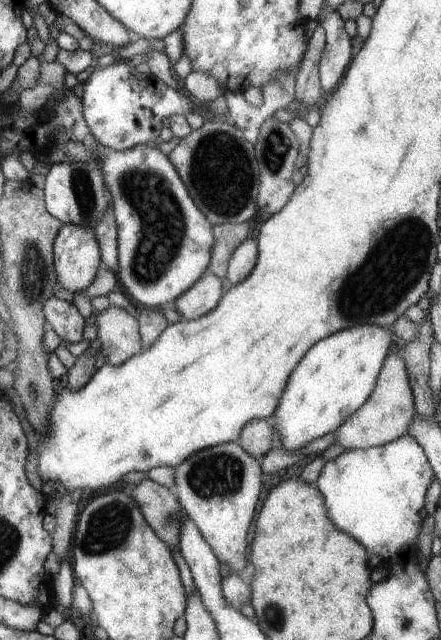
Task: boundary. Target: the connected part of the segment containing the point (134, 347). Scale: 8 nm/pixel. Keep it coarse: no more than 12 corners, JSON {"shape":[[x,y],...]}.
{"shape":[[109,306],[94,324],[107,364],[142,352],[139,320]]}

